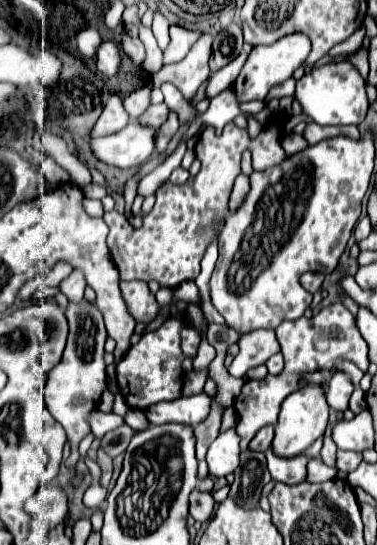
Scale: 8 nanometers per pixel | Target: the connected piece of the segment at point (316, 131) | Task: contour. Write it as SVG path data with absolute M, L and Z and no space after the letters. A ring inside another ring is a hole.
M308 124L304 132L304 138L308 138L310 144L318 144L320 140L334 136L348 136L352 140L358 140L360 132L358 126L318 126L318 124Z

